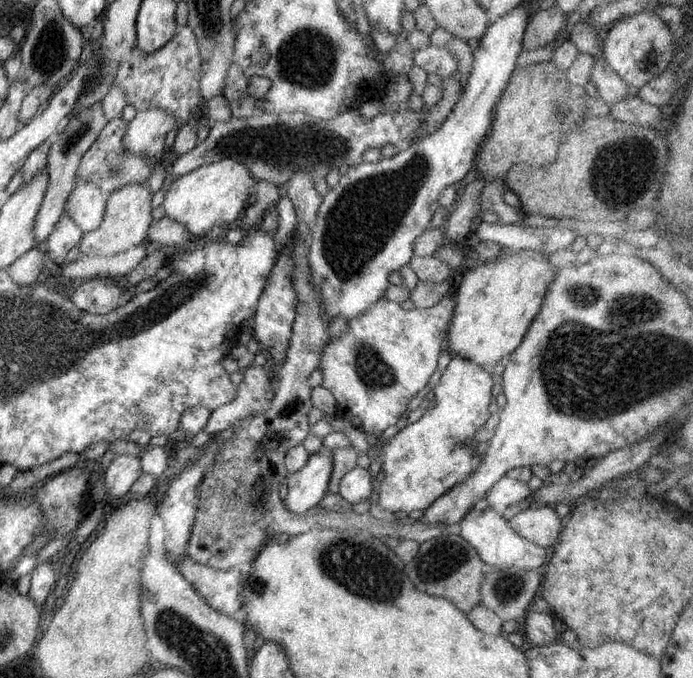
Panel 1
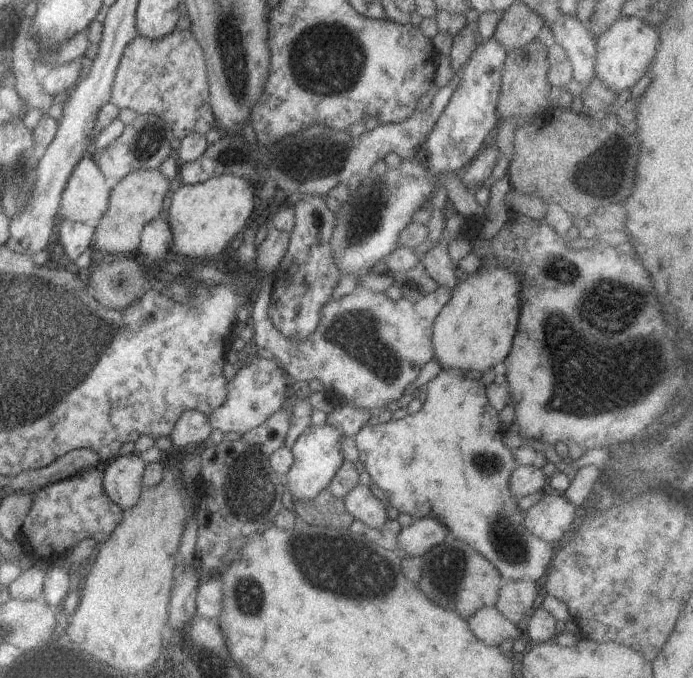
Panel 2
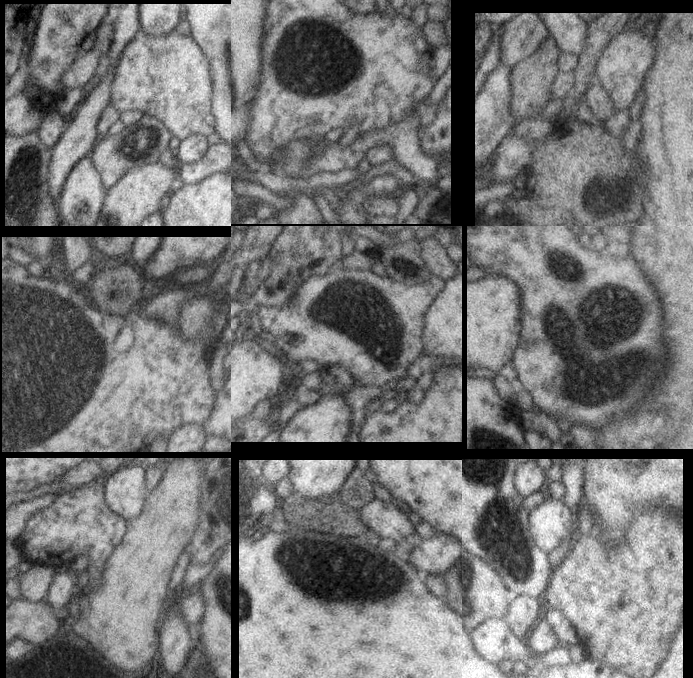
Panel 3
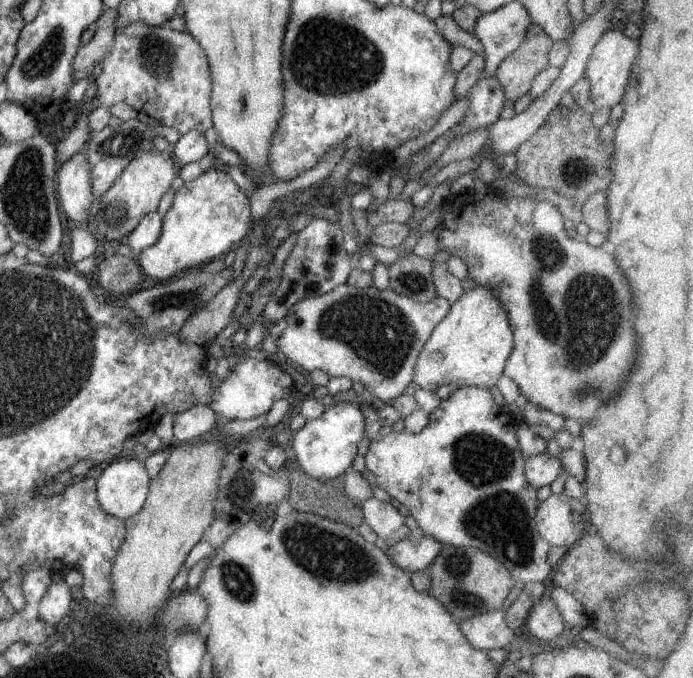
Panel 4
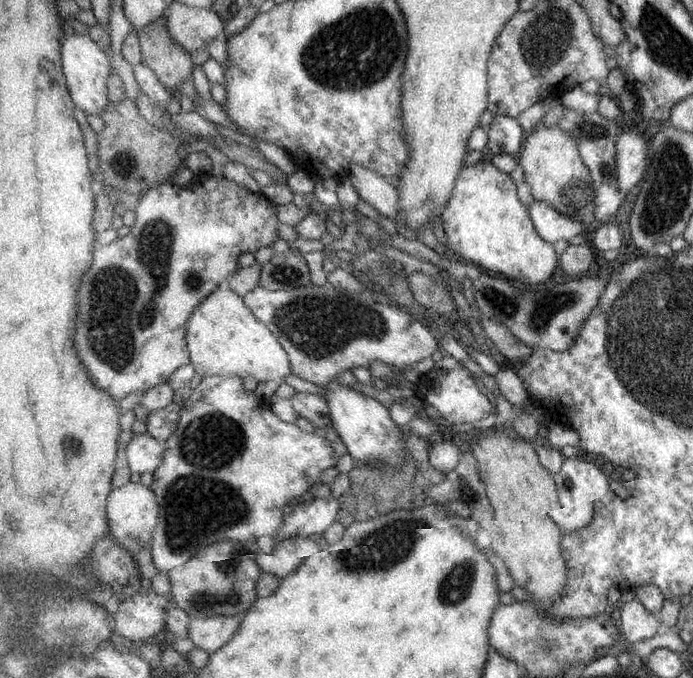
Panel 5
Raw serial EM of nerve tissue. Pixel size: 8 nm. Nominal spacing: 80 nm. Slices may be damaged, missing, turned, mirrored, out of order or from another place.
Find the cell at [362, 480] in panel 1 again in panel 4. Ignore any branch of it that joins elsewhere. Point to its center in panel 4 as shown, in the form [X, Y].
[387, 522]

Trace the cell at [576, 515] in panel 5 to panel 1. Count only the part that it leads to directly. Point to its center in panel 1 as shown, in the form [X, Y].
[121, 474]

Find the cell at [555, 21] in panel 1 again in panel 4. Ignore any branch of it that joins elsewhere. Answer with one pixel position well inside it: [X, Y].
[501, 32]

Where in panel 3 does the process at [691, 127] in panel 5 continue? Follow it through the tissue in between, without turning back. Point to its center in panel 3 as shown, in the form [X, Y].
[17, 117]

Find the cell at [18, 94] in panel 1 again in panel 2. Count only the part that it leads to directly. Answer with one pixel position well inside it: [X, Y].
[11, 147]

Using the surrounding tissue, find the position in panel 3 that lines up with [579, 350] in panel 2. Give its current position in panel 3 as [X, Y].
[587, 349]

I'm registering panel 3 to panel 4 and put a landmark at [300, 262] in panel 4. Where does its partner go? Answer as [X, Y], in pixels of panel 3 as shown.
[294, 243]

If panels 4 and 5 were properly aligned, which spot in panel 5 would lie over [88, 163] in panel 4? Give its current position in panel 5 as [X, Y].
[613, 148]

